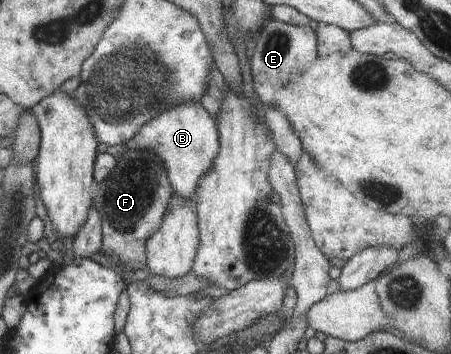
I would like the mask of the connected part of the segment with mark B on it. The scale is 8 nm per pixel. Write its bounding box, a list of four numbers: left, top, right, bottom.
[127,99,221,199]

